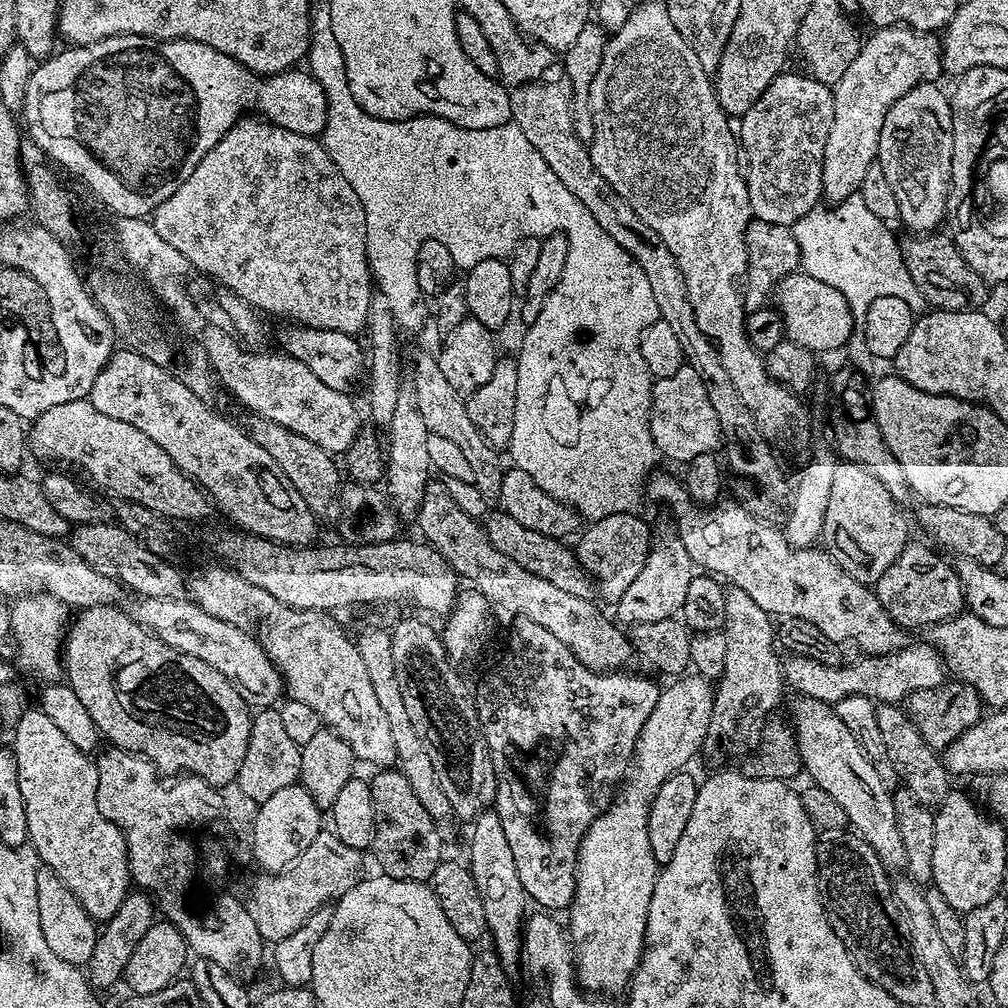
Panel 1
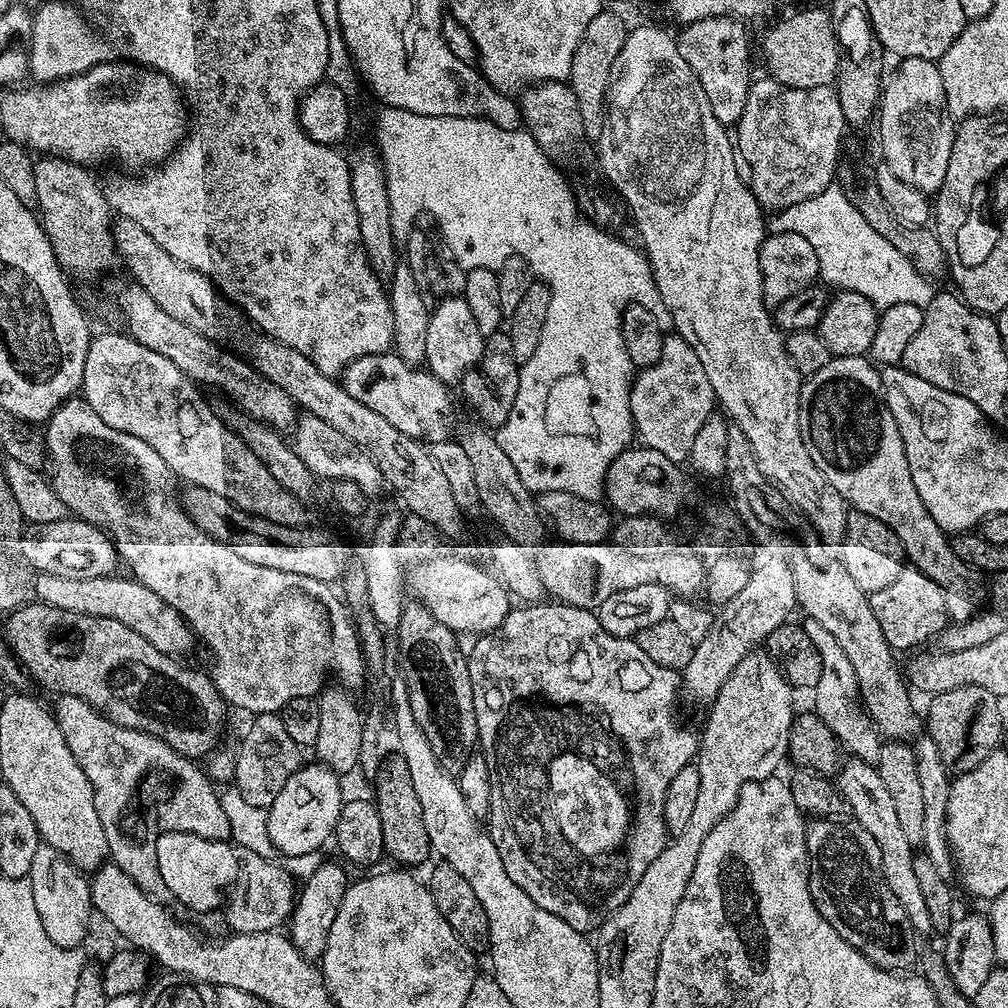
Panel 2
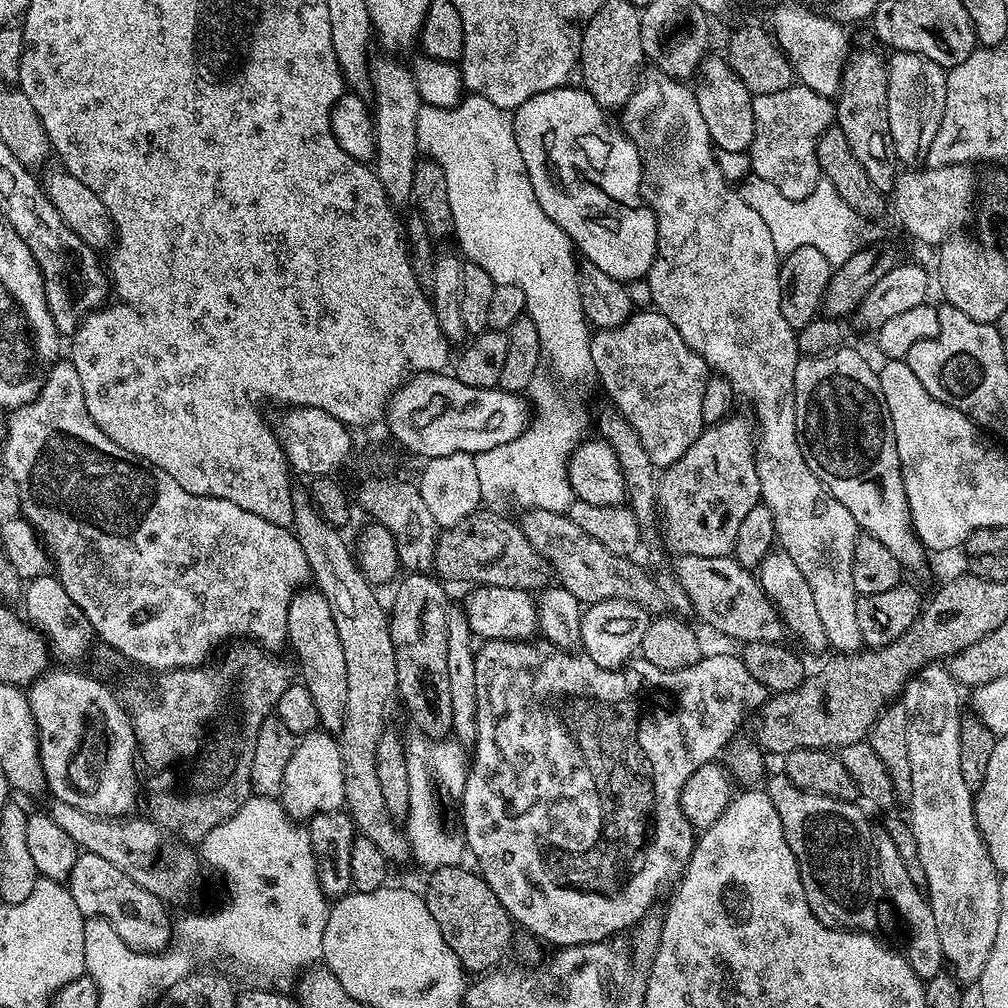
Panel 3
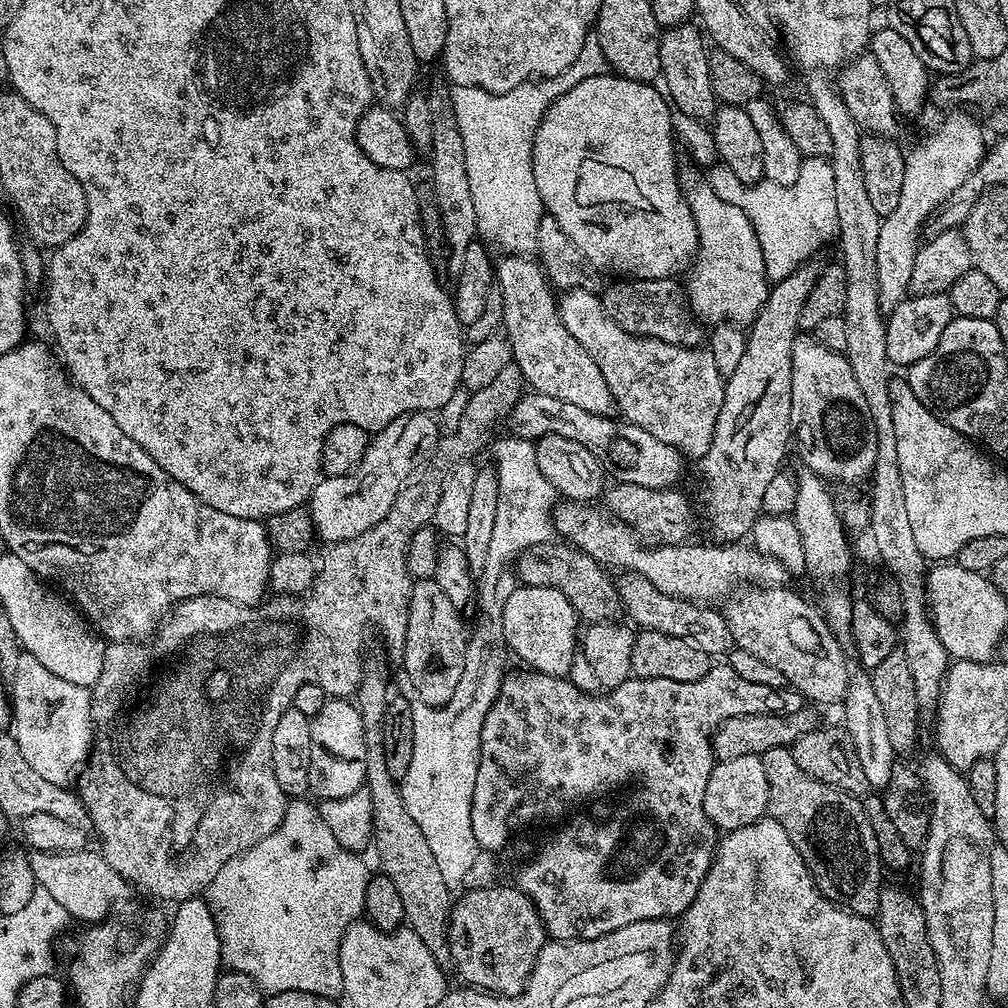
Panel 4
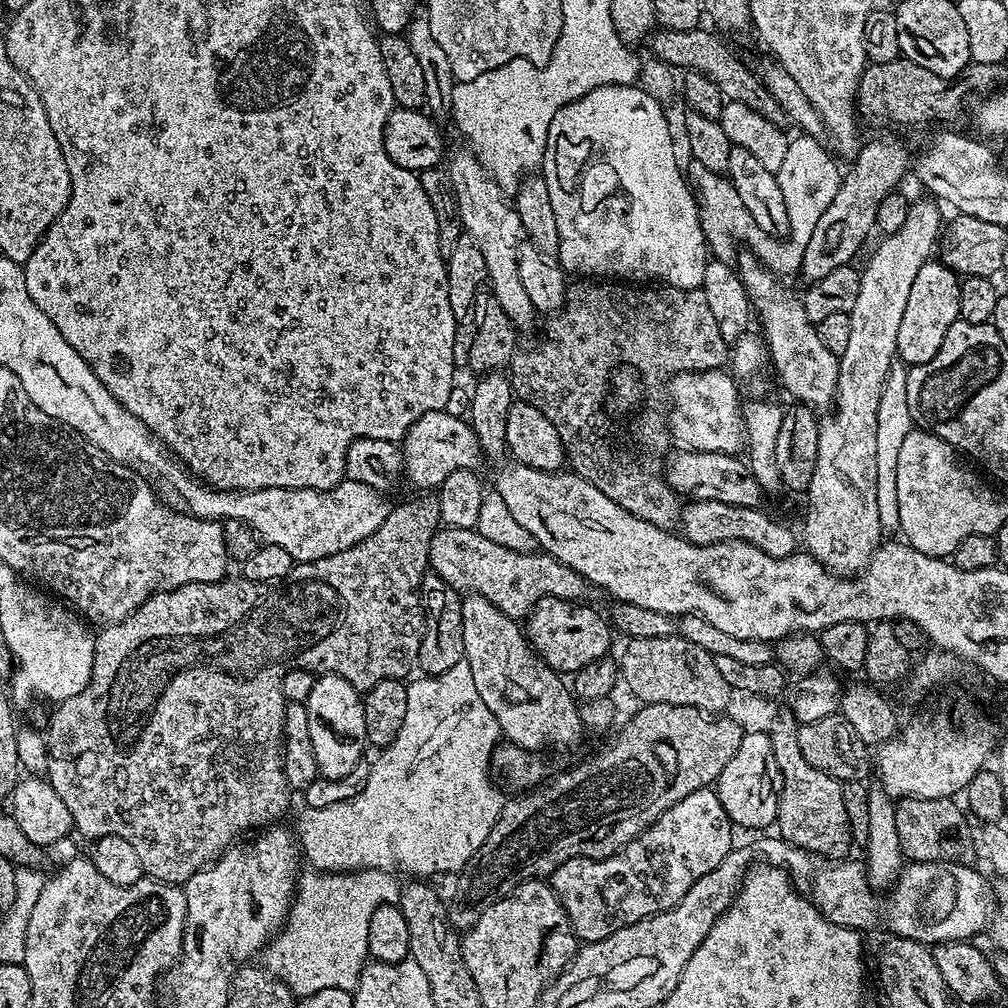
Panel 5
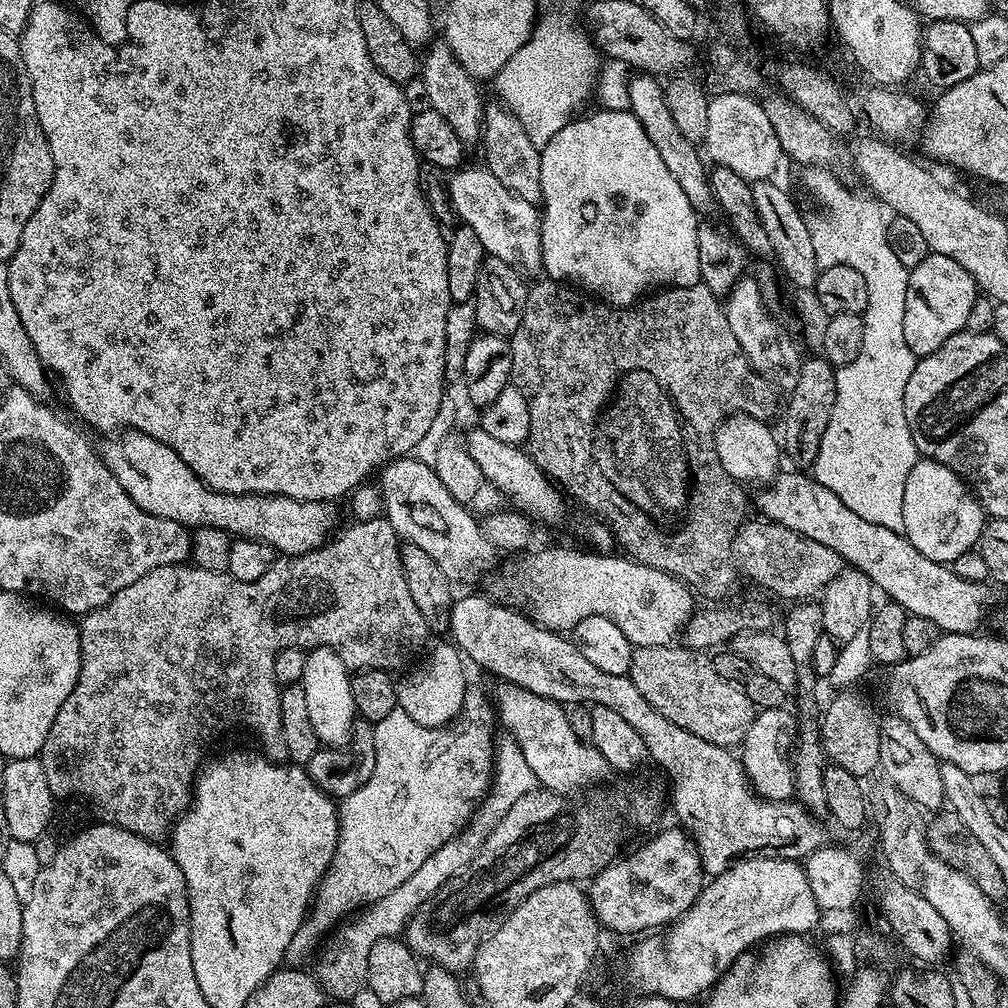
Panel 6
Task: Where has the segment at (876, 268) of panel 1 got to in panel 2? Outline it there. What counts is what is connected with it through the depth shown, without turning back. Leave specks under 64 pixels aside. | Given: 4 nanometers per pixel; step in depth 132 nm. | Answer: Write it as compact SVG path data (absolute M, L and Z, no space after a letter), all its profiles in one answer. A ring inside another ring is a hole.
M839 186L822 190L822 194L806 202L798 202L798 206L783 208L771 217L770 228L772 232L802 234L802 238L806 238L806 242L814 246L820 259L819 279L825 280L825 285L833 284L833 289L862 294L870 303L875 304L877 309L883 310L902 302L910 302L910 306L925 309L933 298L933 281L917 272L905 256L898 254L898 250L894 250L894 246L890 246L890 242L882 238L882 234L878 234L878 230L874 230L874 226L870 226L870 222L866 222L866 218L862 218L858 210L854 210L850 198L846 198Z

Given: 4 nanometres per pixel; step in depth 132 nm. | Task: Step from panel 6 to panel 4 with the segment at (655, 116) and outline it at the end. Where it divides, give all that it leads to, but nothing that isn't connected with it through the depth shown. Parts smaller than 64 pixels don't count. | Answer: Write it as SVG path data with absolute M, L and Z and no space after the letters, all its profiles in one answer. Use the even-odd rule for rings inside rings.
M812 338L793 340L790 422L794 448L808 463L807 471L829 481L845 480L848 484L869 479L876 465L876 435L868 423L865 406L866 398L843 352L830 350Z

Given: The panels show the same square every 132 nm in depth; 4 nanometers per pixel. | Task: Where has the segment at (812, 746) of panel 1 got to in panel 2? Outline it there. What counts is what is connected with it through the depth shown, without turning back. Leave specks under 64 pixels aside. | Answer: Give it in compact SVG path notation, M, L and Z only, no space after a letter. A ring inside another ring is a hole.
M855 758L849 759L843 767L835 773L834 783L840 791L840 797L848 803L848 810L851 819L878 842L880 851L880 869L884 875L886 886L902 902L902 910L906 910L908 921L917 933L933 931L930 922L930 912L926 910L926 902L922 899L922 890L918 886L918 878L914 874L914 846L906 842L906 834L902 831L902 825L898 822L898 813L894 811L894 805L890 793L886 791L886 785L882 778L876 773L873 765L867 764L864 760Z

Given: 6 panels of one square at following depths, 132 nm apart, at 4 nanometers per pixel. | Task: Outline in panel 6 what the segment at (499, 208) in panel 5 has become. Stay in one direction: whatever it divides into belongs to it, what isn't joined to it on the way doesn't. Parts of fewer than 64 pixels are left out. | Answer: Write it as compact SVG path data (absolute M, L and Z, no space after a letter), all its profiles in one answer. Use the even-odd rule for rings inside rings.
M443 40L433 41L424 55L420 64L420 83L428 98L427 105L445 118L466 148L472 148L483 137L485 105L478 90L479 83L454 58L453 52Z

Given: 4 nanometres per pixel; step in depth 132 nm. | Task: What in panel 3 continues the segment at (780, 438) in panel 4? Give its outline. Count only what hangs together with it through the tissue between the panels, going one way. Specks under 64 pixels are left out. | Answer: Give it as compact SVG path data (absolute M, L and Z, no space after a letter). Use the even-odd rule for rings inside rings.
M729 414L724 419L718 421L717 424L705 427L700 437L694 442L694 446L690 446L690 450L686 450L686 454L682 454L682 458L678 458L678 462L674 462L670 467L663 469L659 473L657 483L657 502L659 504L660 523L662 525L663 543L669 549L673 548L673 553L685 556L686 554L702 554L702 558L718 558L719 556L729 555L735 549L735 539L738 538L738 529L745 520L746 514L754 509L756 504L761 503L760 499L760 478L758 476L758 466L756 465L756 445L757 437L754 435L754 420L751 415L736 416L737 414Z

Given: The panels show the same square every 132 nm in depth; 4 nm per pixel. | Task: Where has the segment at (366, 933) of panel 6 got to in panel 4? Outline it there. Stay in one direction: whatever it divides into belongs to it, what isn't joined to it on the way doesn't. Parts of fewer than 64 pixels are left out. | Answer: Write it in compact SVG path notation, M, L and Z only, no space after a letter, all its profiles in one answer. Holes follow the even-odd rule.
M304 798L293 799L288 805L282 822L272 834L266 834L266 838L262 838L257 844L250 846L242 854L230 858L230 862L226 862L226 866L222 866L218 870L218 874L214 874L214 880L206 889L206 899L212 907L212 916L215 918L216 928L219 931L221 963L229 971L246 974L252 978L257 988L266 994L298 990L336 998L344 991L342 966L340 965L340 943L345 930L365 915L364 899L370 871L368 872L367 866L364 865L365 857L343 848L338 842L338 838L334 838L334 834L330 834L330 826L326 826L326 822L322 822L319 807L315 803L307 804L306 801L307 799Z

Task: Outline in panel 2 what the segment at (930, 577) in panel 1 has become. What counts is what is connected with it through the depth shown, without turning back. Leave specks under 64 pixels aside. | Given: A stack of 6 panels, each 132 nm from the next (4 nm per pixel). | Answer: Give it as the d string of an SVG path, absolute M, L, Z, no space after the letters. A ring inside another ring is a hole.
M905 566L902 574L890 582L890 586L882 586L882 590L871 593L868 597L874 610L874 618L882 628L882 638L894 649L916 648L928 639L939 637L948 627L950 617L946 610L946 594L926 575L917 568Z

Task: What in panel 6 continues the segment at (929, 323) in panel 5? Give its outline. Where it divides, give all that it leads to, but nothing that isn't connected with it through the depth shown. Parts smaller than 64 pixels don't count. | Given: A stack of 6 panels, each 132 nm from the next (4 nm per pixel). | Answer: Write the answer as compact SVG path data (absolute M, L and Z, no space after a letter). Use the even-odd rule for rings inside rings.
M929 252L928 256L922 258L922 262L918 262L918 266L914 266L908 273L908 285L902 312L902 331L906 333L906 346L910 346L910 350L918 358L934 354L934 350L938 350L938 346L942 346L946 338L967 329L970 310L974 310L977 299L978 289L973 276L966 274L966 270L962 270L962 266L954 262L954 258L946 258L946 254Z

